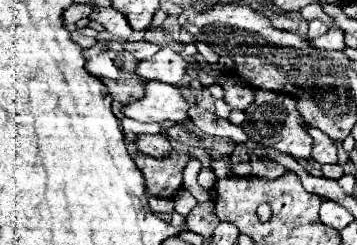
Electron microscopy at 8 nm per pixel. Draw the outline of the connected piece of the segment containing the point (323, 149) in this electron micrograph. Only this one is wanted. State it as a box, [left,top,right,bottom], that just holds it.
[308,128,338,164]

